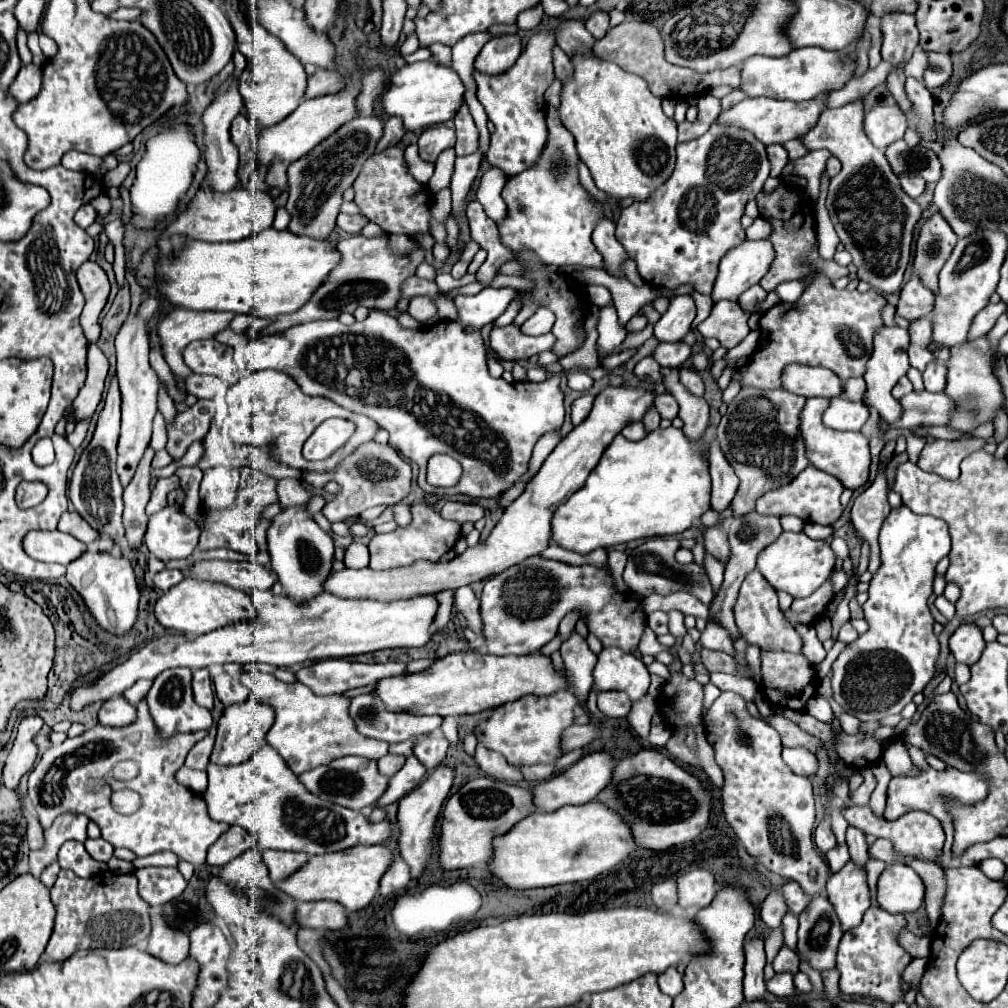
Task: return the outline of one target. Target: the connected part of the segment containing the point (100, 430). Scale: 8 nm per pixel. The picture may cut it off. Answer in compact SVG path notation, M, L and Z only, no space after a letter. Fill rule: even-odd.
M116 376L110 380L110 388L104 400L104 408L98 414L96 430L90 440L90 444L84 448L72 480L68 488L68 498L78 510L78 514L96 530L100 536L108 536L114 542L118 542L124 536L124 526L122 526L122 484L116 474L116 444L118 444L118 432L120 432L120 386Z

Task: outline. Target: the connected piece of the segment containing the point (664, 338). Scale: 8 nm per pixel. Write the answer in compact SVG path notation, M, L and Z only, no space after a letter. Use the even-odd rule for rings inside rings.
M674 296L666 314L654 326L654 336L660 342L678 342L690 332L690 324L696 316L696 304L692 296Z

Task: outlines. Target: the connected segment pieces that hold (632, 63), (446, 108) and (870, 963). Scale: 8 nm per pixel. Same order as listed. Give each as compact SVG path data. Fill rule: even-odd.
M622 22L616 28L610 28L608 34L594 44L594 50L600 52L600 56L604 60L616 62L626 72L634 72L634 74L642 76L648 82L650 92L658 98L688 100L688 98L706 94L714 86L728 84L734 90L738 90L740 82L742 82L738 66L730 66L730 68L724 68L724 70L714 70L714 72L708 72L708 74L700 74L700 72L692 72L690 68L682 68L682 66L674 66L674 64L666 62L664 40L660 36L660 30L658 30L658 26L646 24L646 22Z
M434 60L406 64L404 68L396 70L392 74L392 80L382 94L382 106L390 116L400 116L404 120L406 130L422 130L434 124L442 124L458 112L458 108L464 104L464 90L460 76L454 68L442 66Z
M870 906L864 914L864 920L858 928L844 934L838 948L838 972L840 972L840 990L844 994L858 996L874 996L894 1006L904 1000L900 990L900 978L904 968L910 964L912 956L902 950L896 942L896 934L906 926L906 918L902 914L890 914L882 908Z

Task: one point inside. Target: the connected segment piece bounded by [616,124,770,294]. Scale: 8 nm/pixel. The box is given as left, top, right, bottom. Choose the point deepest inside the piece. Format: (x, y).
(698, 211)

